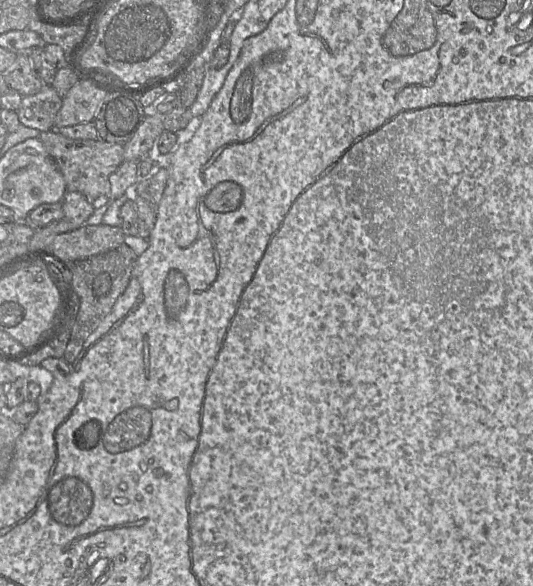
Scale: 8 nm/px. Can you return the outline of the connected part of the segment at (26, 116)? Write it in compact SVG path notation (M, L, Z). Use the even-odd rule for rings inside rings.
M44 85L34 95L23 96L17 110L20 123L40 132L55 129L55 117L62 98L51 85Z

